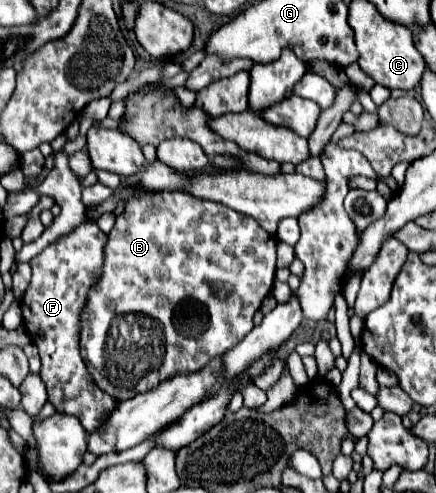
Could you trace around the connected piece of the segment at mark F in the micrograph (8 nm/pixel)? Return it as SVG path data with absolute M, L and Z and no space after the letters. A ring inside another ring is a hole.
M85 222L71 234L49 244L41 254L31 258L33 278L21 298L25 328L41 356L41 380L47 386L49 402L57 412L75 416L85 432L97 430L115 408L115 400L95 386L79 354L79 316L85 306L87 290L99 278L103 264L103 246L107 236L97 224Z

